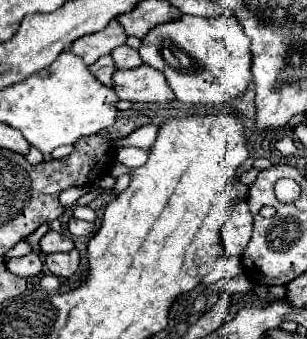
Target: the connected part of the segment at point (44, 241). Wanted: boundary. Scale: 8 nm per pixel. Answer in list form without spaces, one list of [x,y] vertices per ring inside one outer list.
[[[47,232],[43,238],[41,238],[41,250],[45,254],[51,254],[51,252],[69,252],[73,250],[75,244],[71,238],[67,238],[65,234],[59,234],[59,232]]]

